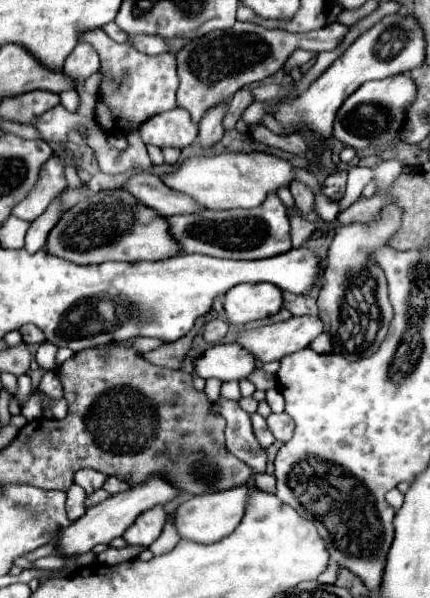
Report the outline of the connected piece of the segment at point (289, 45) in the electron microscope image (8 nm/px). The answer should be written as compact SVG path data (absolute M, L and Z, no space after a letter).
M240 21L234 23L230 31L210 31L208 35L192 39L176 53L180 77L180 87L176 93L178 105L188 109L192 119L198 123L202 115L220 99L232 97L238 89L260 83L266 77L280 71L296 49L308 49L314 53L330 51L344 39L346 33L348 27L340 23L330 23L322 29L308 33L290 33L280 29L272 31L258 27L254 23L240 23Z

